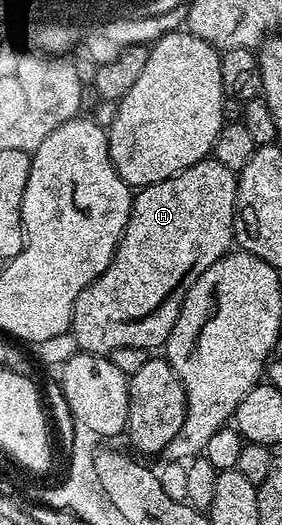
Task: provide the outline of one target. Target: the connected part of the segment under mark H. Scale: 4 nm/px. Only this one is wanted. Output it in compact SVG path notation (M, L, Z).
M213 159L196 163L176 175L164 179L160 183L141 186L141 188L133 194L134 202L130 208L130 218L126 224L124 235L116 247L112 263L91 285L84 287L84 291L80 291L80 295L76 299L74 310L70 316L70 333L72 334L72 338L74 337L75 343L78 344L75 346L77 346L81 352L97 353L99 355L109 355L109 353L116 351L120 347L140 347L147 351L161 350L166 344L168 335L172 335L172 327L176 327L176 319L180 315L180 307L184 303L186 292L192 287L192 283L196 283L196 279L199 275L204 271L208 271L208 267L212 267L212 263L216 263L221 257L225 257L227 253L231 252L232 246L235 244L234 208L236 207L237 190L238 178L235 173L228 167L224 167L224 163Z

